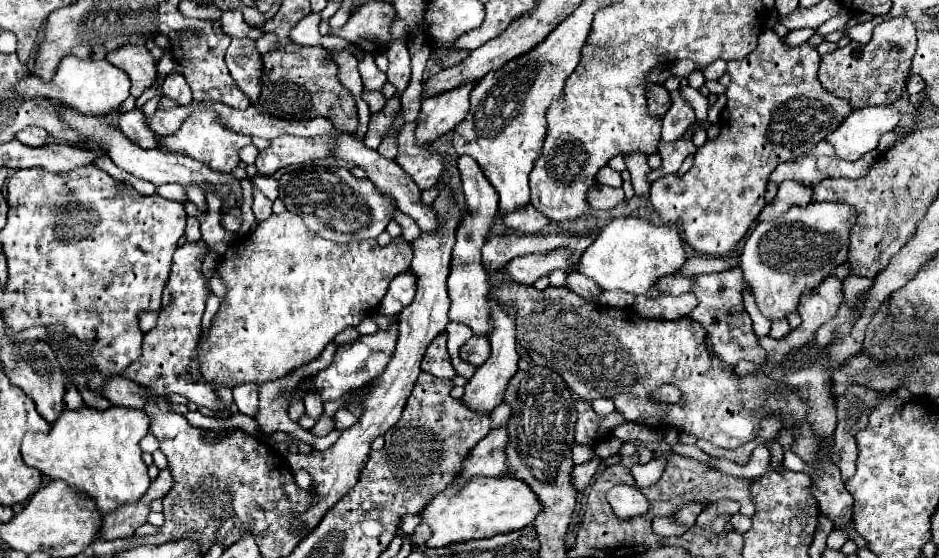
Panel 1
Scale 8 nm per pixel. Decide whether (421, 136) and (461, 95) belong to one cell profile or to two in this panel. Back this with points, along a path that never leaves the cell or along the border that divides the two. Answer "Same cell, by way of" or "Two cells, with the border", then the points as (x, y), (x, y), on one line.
Same cell, by way of (428, 133), (431, 126)

